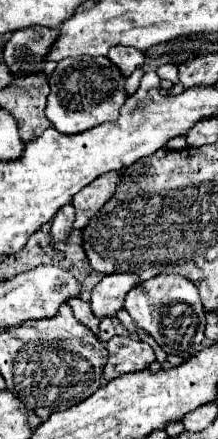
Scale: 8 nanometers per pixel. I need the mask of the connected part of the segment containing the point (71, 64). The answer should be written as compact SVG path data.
M107 56L93 58L65 58L49 76L51 94L47 98L45 114L53 128L61 134L79 134L103 122L119 118L119 108L125 102L125 76L109 62Z

